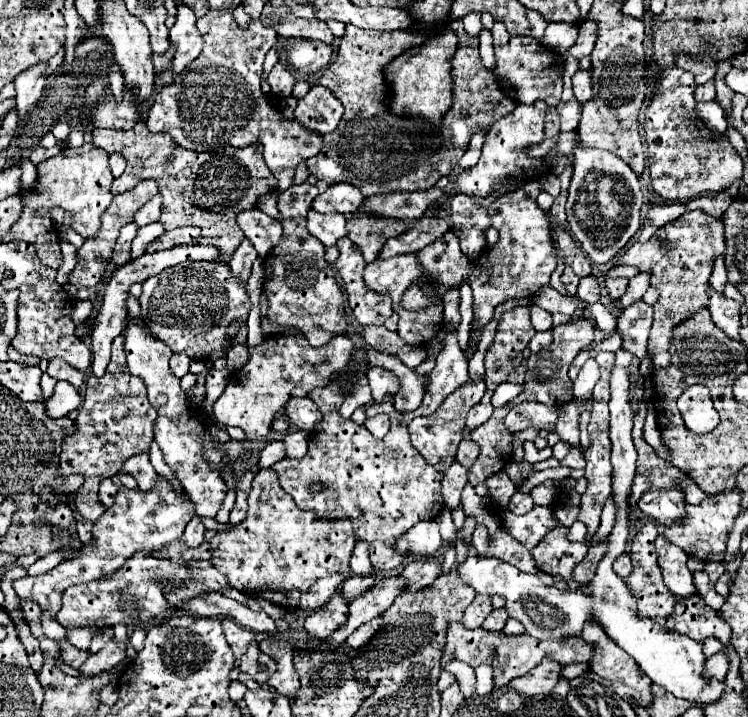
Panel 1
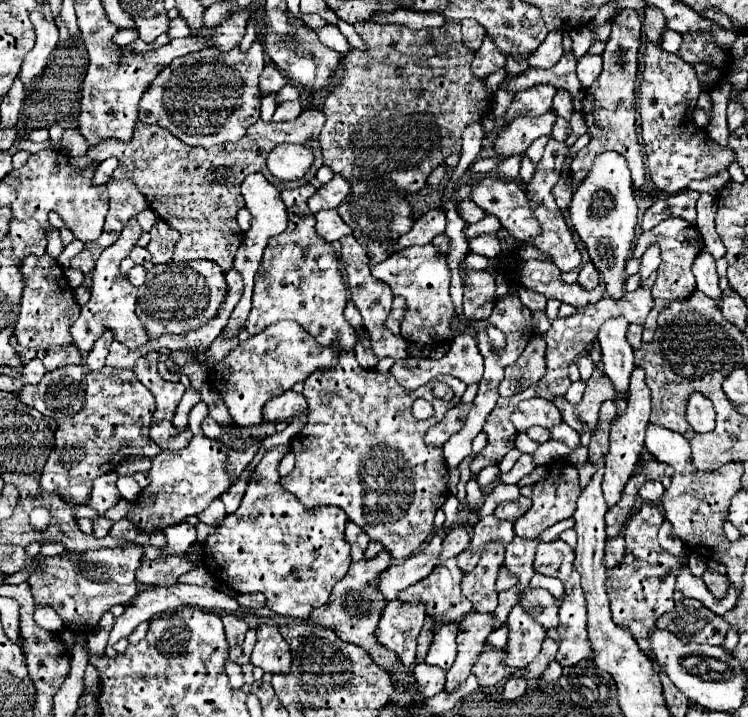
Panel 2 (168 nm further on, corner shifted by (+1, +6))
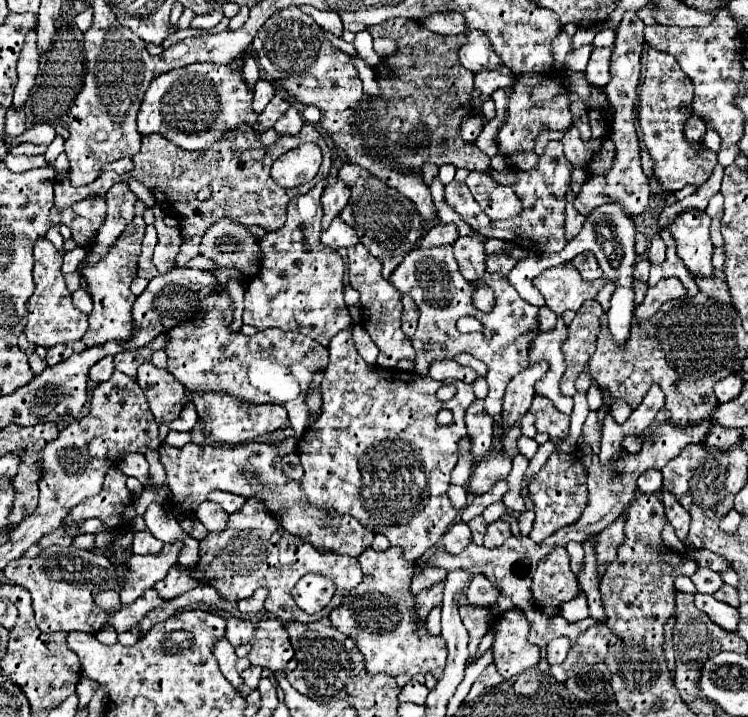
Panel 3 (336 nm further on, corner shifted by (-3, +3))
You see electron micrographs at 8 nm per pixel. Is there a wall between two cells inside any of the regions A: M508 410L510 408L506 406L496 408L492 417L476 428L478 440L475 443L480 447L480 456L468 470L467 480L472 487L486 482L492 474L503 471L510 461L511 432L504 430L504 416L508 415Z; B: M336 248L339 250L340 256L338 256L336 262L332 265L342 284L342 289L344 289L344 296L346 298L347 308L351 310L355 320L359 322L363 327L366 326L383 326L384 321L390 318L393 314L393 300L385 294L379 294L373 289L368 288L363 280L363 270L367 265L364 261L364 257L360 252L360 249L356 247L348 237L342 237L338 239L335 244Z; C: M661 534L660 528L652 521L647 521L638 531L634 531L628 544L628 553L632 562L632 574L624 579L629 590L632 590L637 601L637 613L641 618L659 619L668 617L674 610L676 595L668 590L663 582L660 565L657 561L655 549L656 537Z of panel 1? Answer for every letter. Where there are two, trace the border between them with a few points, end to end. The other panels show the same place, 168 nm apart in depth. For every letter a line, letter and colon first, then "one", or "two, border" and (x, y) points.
A: one
B: one
C: one

